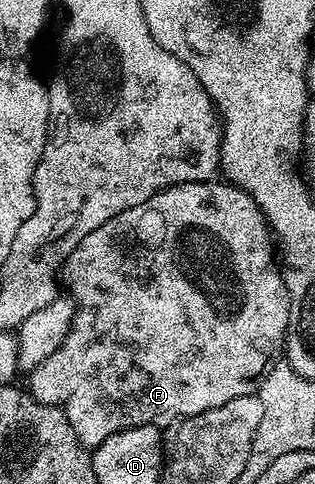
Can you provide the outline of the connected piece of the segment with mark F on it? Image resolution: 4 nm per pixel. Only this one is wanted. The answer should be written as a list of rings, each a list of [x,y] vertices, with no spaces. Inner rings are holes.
[[[229,181],[218,182],[181,183],[164,189],[148,197],[148,201],[132,209],[124,209],[124,213],[112,217],[112,221],[104,221],[100,229],[92,229],[92,233],[88,233],[88,237],[84,237],[84,241],[80,241],[80,245],[76,245],[76,249],[72,249],[72,253],[66,258],[66,264],[60,272],[60,283],[65,294],[74,301],[74,320],[60,349],[56,349],[52,357],[44,357],[44,361],[40,361],[40,365],[29,372],[28,390],[45,407],[60,407],[65,410],[83,447],[96,448],[108,441],[112,433],[129,427],[169,425],[179,419],[187,419],[189,415],[216,409],[236,397],[255,394],[268,373],[272,373],[272,369],[283,358],[290,320],[290,302],[286,276],[276,254],[276,240],[265,215],[256,205],[256,201],[252,201],[249,193],[241,191]]]

